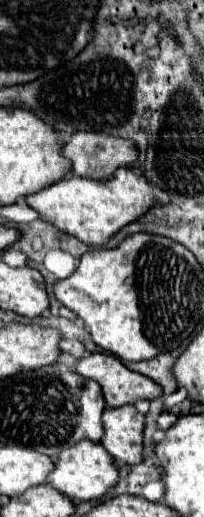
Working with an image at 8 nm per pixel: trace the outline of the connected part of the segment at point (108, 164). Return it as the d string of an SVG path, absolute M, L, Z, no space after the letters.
M77 131L67 139L67 143L63 147L63 155L67 159L71 159L73 173L87 177L87 179L109 179L115 169L133 167L139 151L137 151L135 143L129 139L121 139L121 137L113 137L113 135L105 135L105 133Z

